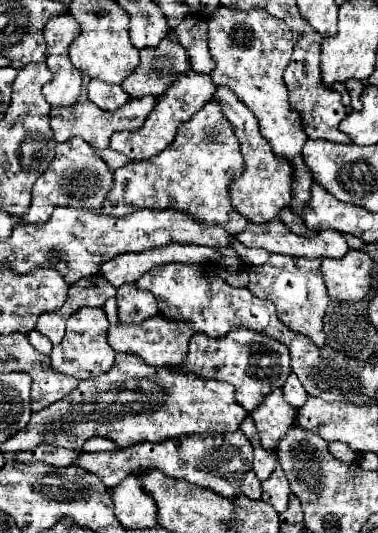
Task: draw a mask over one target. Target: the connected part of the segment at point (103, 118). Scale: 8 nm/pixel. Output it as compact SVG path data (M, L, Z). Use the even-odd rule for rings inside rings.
M156 97L130 99L124 107L116 109L116 111L102 111L100 107L96 107L90 101L74 103L74 105L68 105L68 107L52 107L52 111L50 111L50 125L52 125L52 131L54 131L54 139L58 143L60 141L68 141L72 137L82 137L94 149L106 149L108 147L108 139L112 137L112 133L140 129L154 105L156 105Z

